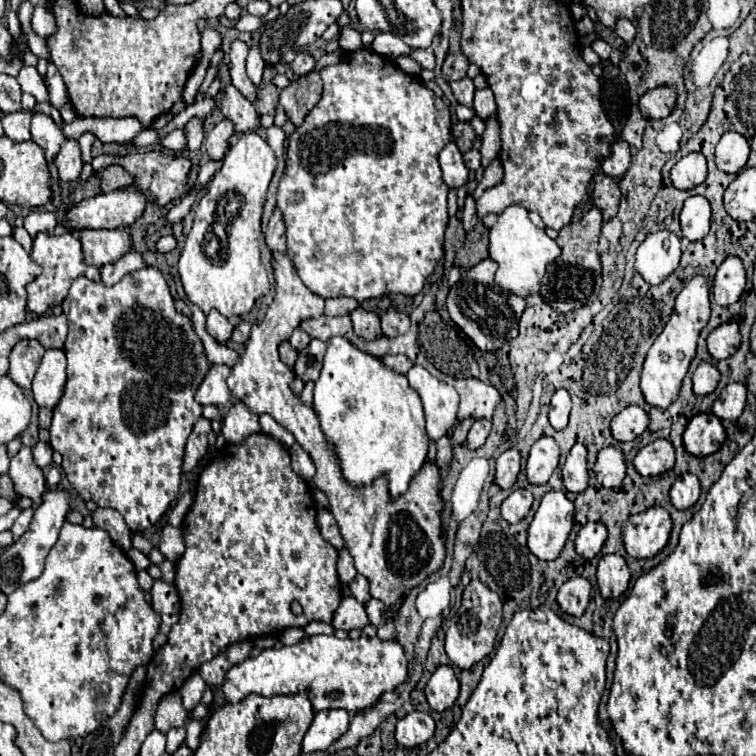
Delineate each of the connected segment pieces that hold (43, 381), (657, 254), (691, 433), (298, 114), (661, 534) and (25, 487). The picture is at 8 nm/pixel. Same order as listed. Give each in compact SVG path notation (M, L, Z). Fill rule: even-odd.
M46 350L32 380L34 400L40 408L54 408L66 384L66 356L62 350Z
M660 230L648 234L636 252L636 270L640 276L656 286L662 284L676 268L682 256L680 238L674 232Z
M712 412L696 414L684 432L684 448L694 456L710 456L718 452L724 440L726 430Z
M310 72L306 76L294 78L288 88L280 94L280 106L284 108L286 116L300 126L304 122L304 116L318 104L322 96L322 80L318 72Z
M662 506L630 516L624 526L624 546L632 558L654 558L664 550L672 532L670 514Z
M22 446L16 456L10 460L10 478L14 482L14 488L20 496L28 496L34 500L34 504L42 502L42 492L46 488L46 478L42 468L36 466L32 458L32 448Z

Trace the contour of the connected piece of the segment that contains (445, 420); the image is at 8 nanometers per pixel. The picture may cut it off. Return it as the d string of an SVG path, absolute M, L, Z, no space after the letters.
M414 366L408 374L410 386L420 394L426 414L426 432L432 440L448 434L450 428L456 424L458 412L458 392L436 380L428 370L422 366Z

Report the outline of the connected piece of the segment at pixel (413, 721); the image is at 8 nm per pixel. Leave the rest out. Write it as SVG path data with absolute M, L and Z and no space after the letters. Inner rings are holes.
M410 712L396 724L396 742L404 748L416 748L432 738L436 722L428 712Z

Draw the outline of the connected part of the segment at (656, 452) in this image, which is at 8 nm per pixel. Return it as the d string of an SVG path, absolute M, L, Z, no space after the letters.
M654 440L652 444L640 448L634 458L634 466L642 476L658 476L672 470L676 464L676 452L670 440Z

